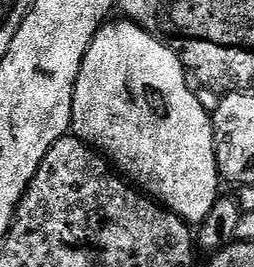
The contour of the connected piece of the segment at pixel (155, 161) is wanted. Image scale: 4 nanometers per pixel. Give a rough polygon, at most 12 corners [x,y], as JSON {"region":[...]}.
{"region":[[138,21],[100,26],[70,133],[201,224],[217,130]]}

